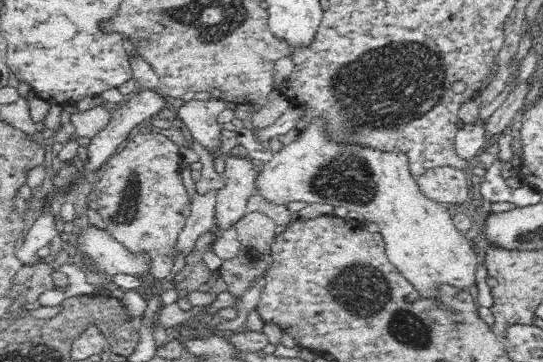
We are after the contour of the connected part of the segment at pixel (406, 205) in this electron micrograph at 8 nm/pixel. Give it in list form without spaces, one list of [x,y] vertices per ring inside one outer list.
[[[313,120],[304,128],[304,131],[301,132],[301,134],[299,134],[299,136],[297,137],[297,140],[295,140],[295,142],[289,144],[288,146],[284,146],[280,152],[273,153],[272,159],[261,164],[261,170],[259,172],[257,172],[257,176],[255,176],[255,182],[254,182],[255,194],[261,196],[261,199],[263,199],[263,201],[267,201],[267,202],[270,202],[273,204],[287,205],[287,204],[289,204],[289,202],[306,202],[307,204],[315,204],[315,202],[319,202],[319,204],[331,204],[331,206],[343,206],[343,208],[347,208],[347,210],[349,210],[349,211],[357,212],[357,213],[363,215],[363,217],[365,217],[365,220],[367,222],[375,223],[376,225],[378,225],[380,227],[380,233],[382,234],[382,239],[383,239],[383,242],[385,243],[384,247],[385,247],[387,259],[389,259],[389,262],[391,262],[392,265],[395,265],[395,267],[397,267],[397,270],[399,271],[399,273],[401,273],[401,275],[403,275],[403,277],[405,277],[405,279],[409,280],[409,282],[411,282],[411,284],[413,284],[413,286],[415,286],[415,291],[417,291],[417,293],[419,293],[419,295],[421,295],[421,297],[425,297],[427,299],[431,299],[431,301],[435,301],[435,303],[439,303],[439,307],[445,307],[445,309],[452,309],[452,308],[446,308],[446,304],[440,304],[440,302],[442,301],[442,300],[440,300],[440,296],[438,296],[438,290],[440,289],[440,286],[441,285],[451,285],[451,286],[455,286],[459,289],[469,290],[475,284],[475,272],[477,272],[476,267],[478,266],[478,262],[480,260],[480,254],[478,253],[478,250],[473,246],[468,235],[462,233],[459,229],[457,229],[457,227],[455,227],[453,212],[451,212],[445,206],[444,203],[435,202],[434,200],[431,200],[431,199],[425,197],[425,195],[423,195],[423,193],[421,193],[421,191],[419,190],[419,187],[417,187],[417,181],[415,181],[415,177],[413,175],[411,175],[411,173],[409,173],[409,163],[407,163],[408,159],[407,159],[407,156],[405,154],[402,154],[401,152],[393,152],[393,154],[392,154],[392,152],[380,152],[379,150],[370,150],[369,148],[362,148],[361,146],[340,146],[339,144],[334,144],[333,142],[330,142],[330,140],[328,140],[328,136],[324,136],[324,134],[325,134],[325,127],[323,127],[323,121],[322,120]]]

